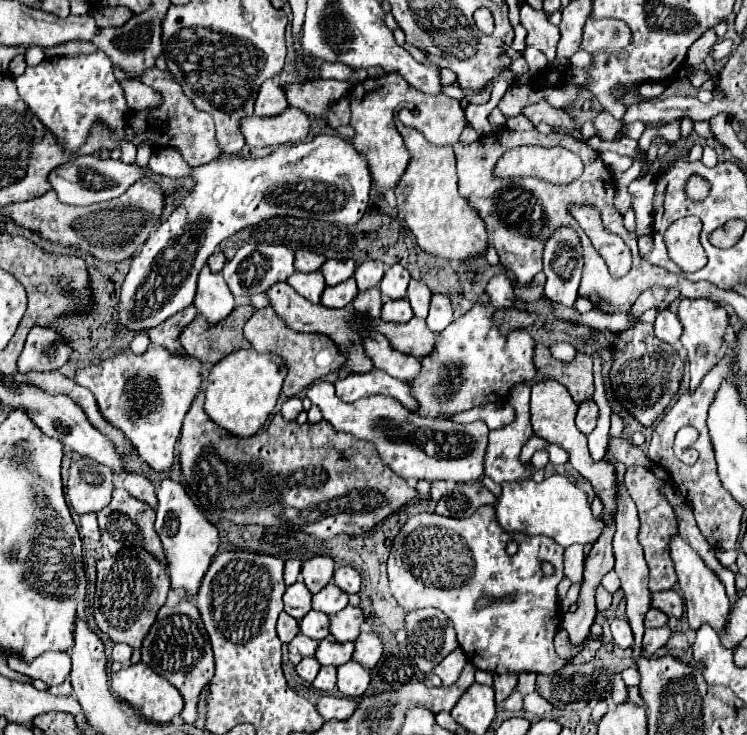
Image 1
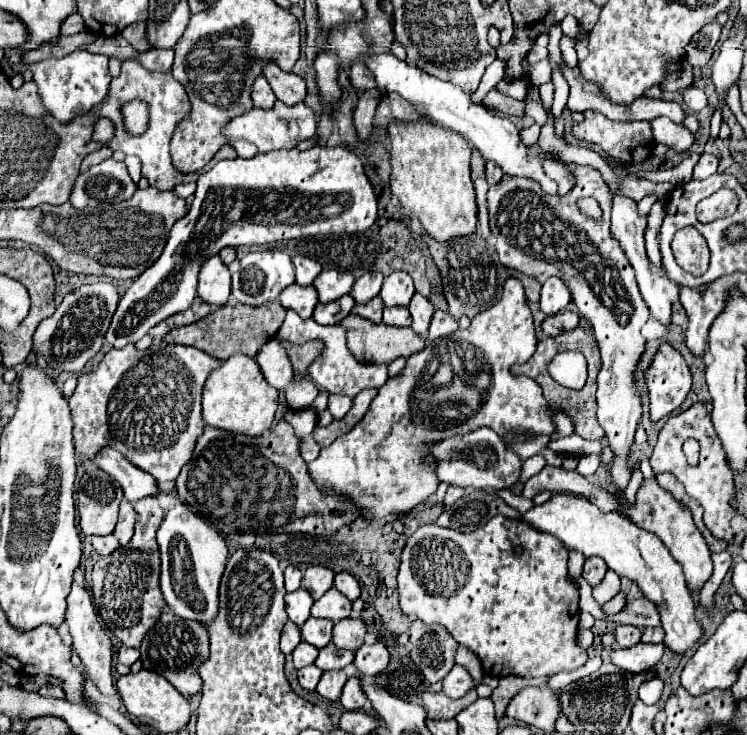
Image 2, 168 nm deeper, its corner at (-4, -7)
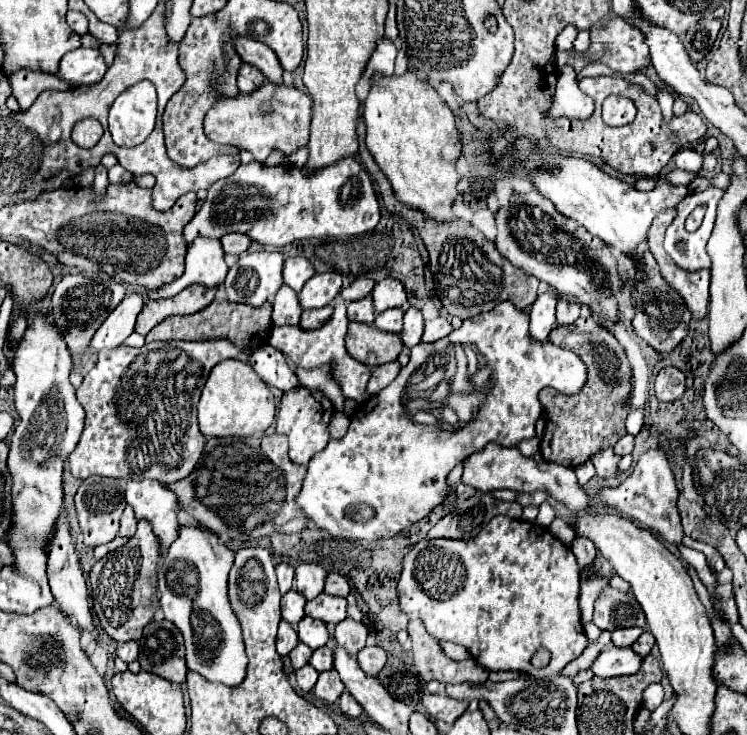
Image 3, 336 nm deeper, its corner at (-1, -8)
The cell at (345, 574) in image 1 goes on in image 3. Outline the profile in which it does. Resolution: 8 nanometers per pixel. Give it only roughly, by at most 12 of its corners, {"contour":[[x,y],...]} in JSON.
{"contour":[[328,574],[324,592],[332,596],[348,596],[344,576]]}

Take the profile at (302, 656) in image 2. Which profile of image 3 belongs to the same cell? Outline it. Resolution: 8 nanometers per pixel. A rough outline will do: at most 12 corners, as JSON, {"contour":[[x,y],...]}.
{"contour":[[298,642],[290,652],[294,670],[306,666],[312,648]]}

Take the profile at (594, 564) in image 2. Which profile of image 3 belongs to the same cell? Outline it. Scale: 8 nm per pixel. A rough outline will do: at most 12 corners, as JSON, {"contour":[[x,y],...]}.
{"contour":[[576,538],[572,552],[586,570],[594,564],[596,548],[588,538]]}

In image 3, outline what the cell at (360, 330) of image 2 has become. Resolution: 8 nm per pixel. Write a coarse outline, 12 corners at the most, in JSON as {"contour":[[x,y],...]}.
{"contour":[[350,322],[346,350],[358,362],[382,366],[402,352],[400,334]]}

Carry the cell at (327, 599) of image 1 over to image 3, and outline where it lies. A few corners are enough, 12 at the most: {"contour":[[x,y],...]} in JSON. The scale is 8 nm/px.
{"contour":[[322,592],[306,614],[326,624],[346,618],[346,598]]}

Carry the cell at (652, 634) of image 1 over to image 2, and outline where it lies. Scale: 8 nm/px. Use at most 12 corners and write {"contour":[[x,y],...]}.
{"contour":[[665,645],[613,649],[611,661],[629,673],[653,669]]}

